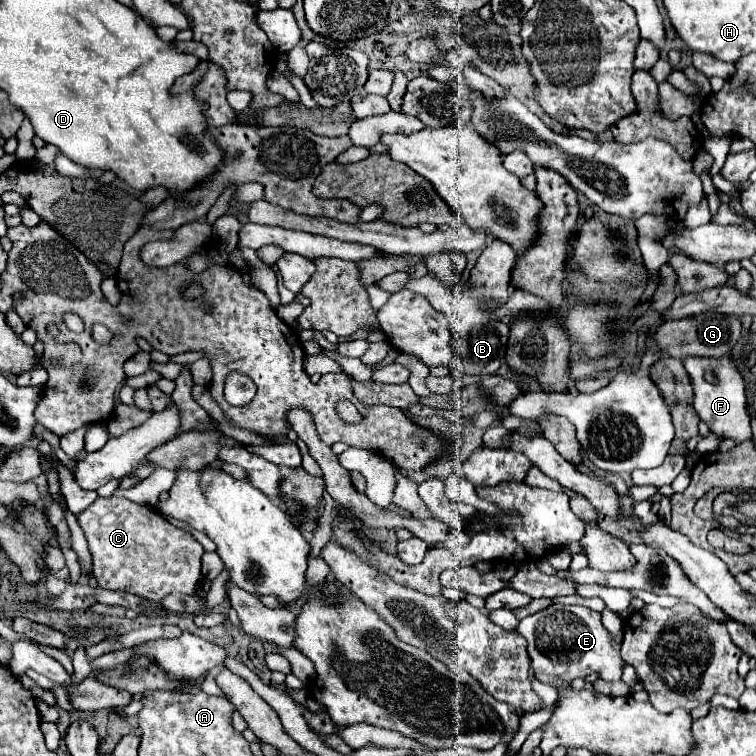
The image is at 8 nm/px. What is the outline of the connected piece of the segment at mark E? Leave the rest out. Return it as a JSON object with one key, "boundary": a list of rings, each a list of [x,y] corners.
{"boundary":[[[549,605],[525,619],[521,619],[517,631],[529,641],[529,657],[533,675],[553,685],[553,679],[567,685],[577,677],[597,673],[605,681],[619,681],[623,667],[627,665],[619,655],[619,645],[601,623],[601,613],[577,605]]]}

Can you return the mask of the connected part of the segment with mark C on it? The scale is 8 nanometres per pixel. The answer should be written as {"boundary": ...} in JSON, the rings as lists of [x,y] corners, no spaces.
{"boundary":[[[97,497],[85,511],[77,515],[79,527],[83,529],[89,551],[93,555],[93,569],[95,579],[105,589],[121,589],[139,597],[149,597],[151,601],[161,601],[161,597],[167,597],[171,593],[185,593],[193,595],[203,579],[201,573],[201,555],[203,545],[187,531],[173,527],[163,515],[149,505],[137,505],[129,499],[119,497]]]}

